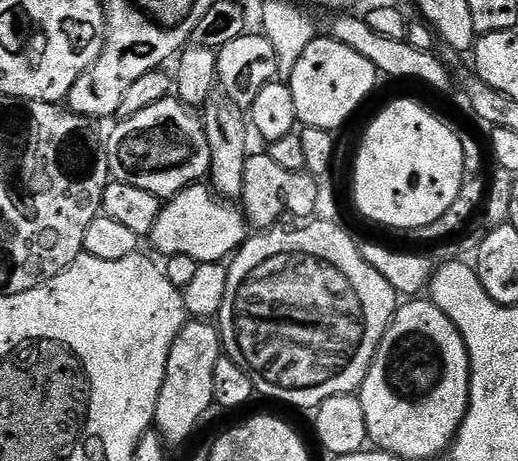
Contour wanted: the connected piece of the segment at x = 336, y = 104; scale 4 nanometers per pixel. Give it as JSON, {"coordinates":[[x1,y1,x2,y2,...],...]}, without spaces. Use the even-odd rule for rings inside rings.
{"coordinates":[[330,38,309,42,305,54,301,54,297,66,293,66,290,82,298,123,309,128,336,130,366,102,367,95,375,88,375,79,373,62,361,58,357,50,349,50,349,46]]}

